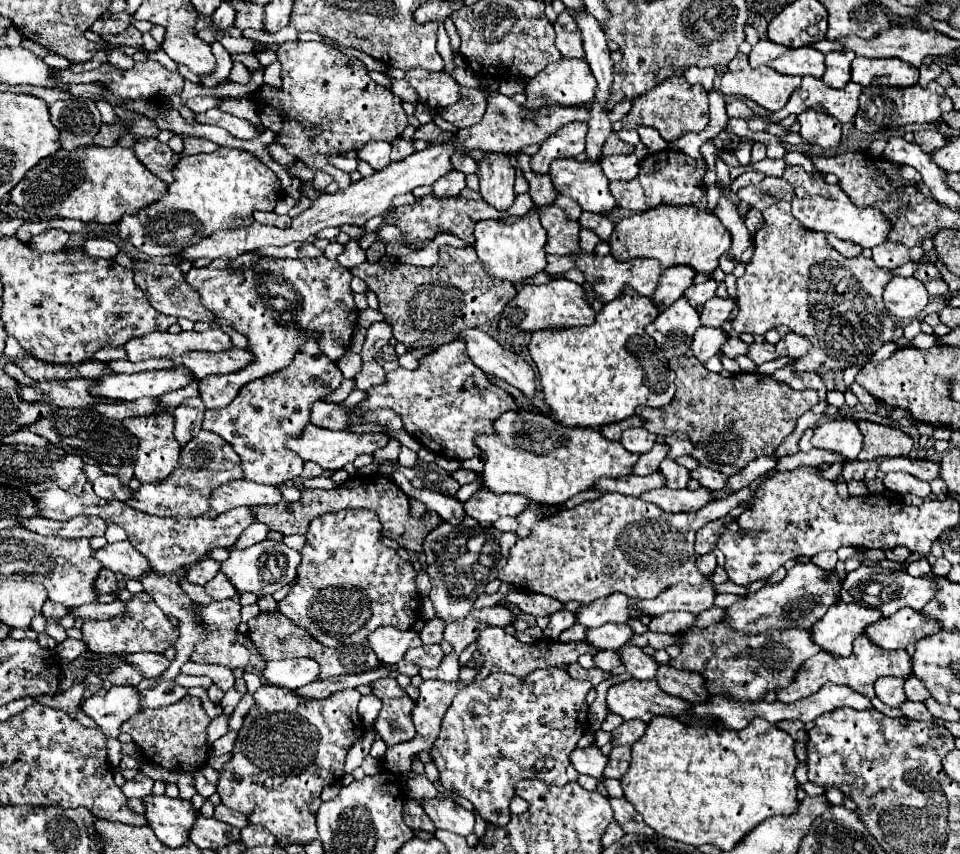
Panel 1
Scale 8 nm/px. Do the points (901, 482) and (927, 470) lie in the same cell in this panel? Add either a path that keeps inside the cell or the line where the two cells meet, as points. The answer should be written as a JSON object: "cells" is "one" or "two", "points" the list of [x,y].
{"cells":"two","points":[[887,474],[890,472],[907,472],[930,484]]}

